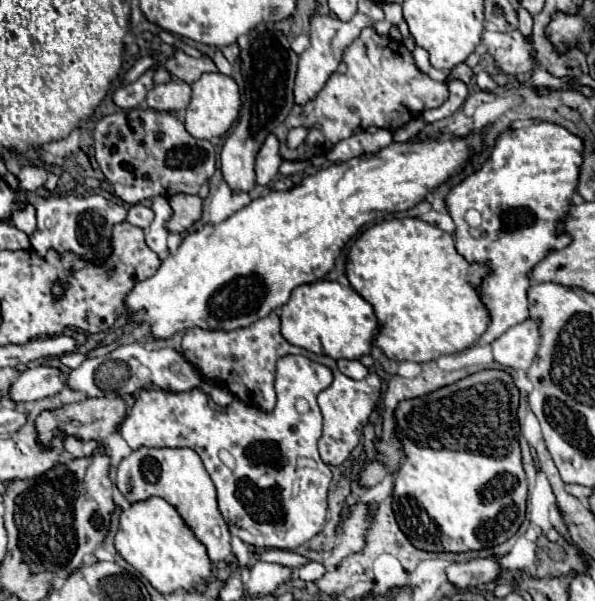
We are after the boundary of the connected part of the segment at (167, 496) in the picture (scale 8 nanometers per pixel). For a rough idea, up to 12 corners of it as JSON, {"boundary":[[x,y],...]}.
{"boundary":[[138,448],[116,488],[172,504],[214,564],[230,558],[216,488],[192,448]]}

